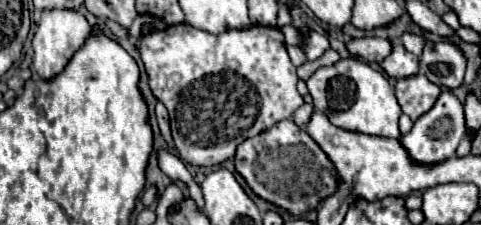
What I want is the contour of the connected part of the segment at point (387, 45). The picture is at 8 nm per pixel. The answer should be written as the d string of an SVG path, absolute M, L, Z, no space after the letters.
M370 36L370 38L356 38L348 44L348 50L350 54L358 56L358 58L364 58L366 62L382 62L390 52L392 52L392 42L390 40L384 40L384 38L376 38L376 36Z

